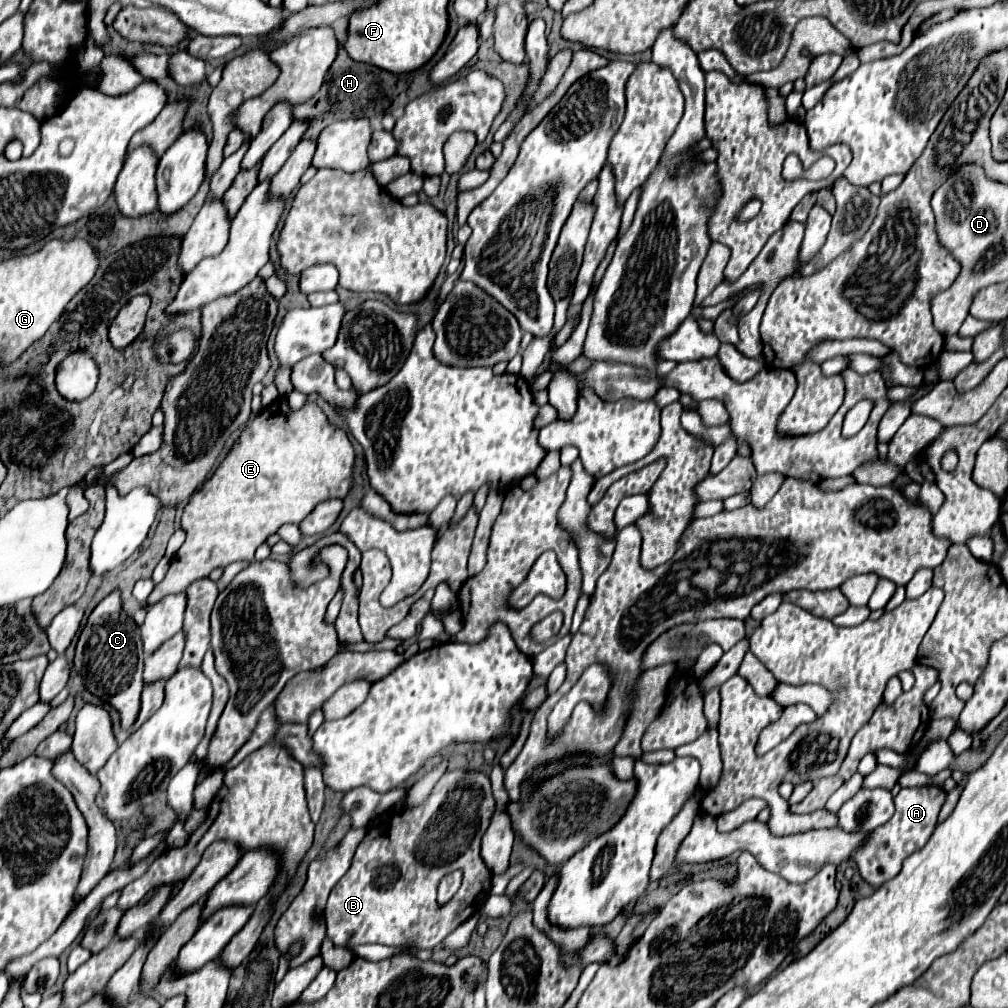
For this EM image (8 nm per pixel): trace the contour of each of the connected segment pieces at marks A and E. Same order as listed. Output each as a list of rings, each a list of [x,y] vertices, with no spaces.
[[[931,784],[919,788],[901,788],[901,792],[895,796],[895,814],[891,822],[875,828],[867,836],[867,840],[851,854],[851,860],[859,868],[861,878],[869,886],[879,888],[883,882],[895,878],[901,872],[903,860],[925,846],[925,842],[929,840],[929,836],[937,826],[937,816],[943,802],[945,802],[945,790],[939,786]]]
[[[277,400],[267,406],[255,420],[247,422],[213,476],[191,496],[181,518],[187,540],[171,562],[167,576],[147,598],[145,606],[157,604],[167,594],[185,592],[191,582],[207,578],[215,568],[225,568],[239,560],[251,562],[255,550],[283,524],[301,524],[301,520],[309,516],[319,502],[329,498],[345,500],[353,488],[353,464],[355,450],[345,430],[329,424],[327,416],[317,404],[305,404],[301,410],[291,410],[287,400]]]

